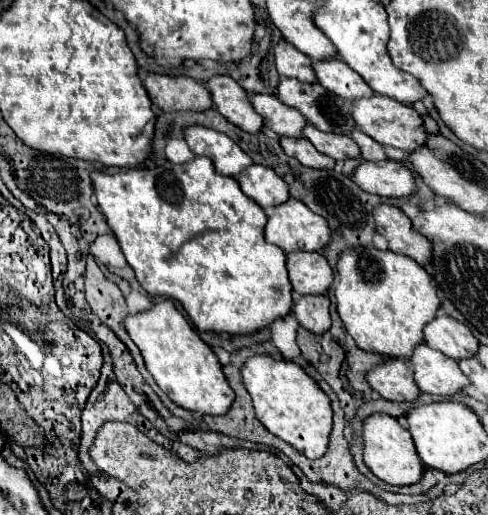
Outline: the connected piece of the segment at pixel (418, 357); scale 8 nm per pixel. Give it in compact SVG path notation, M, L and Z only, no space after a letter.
M425 343L413 351L409 363L415 373L415 383L423 393L453 397L463 393L463 387L469 383L455 359L431 349Z

